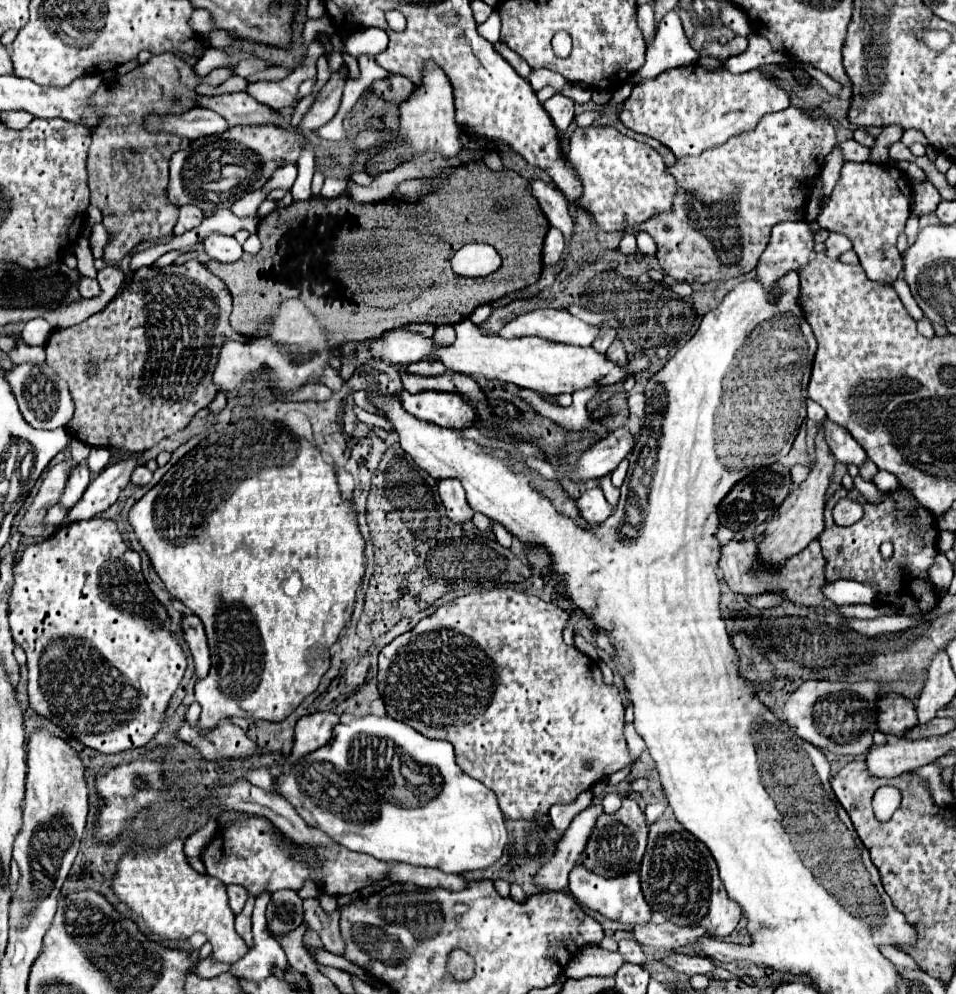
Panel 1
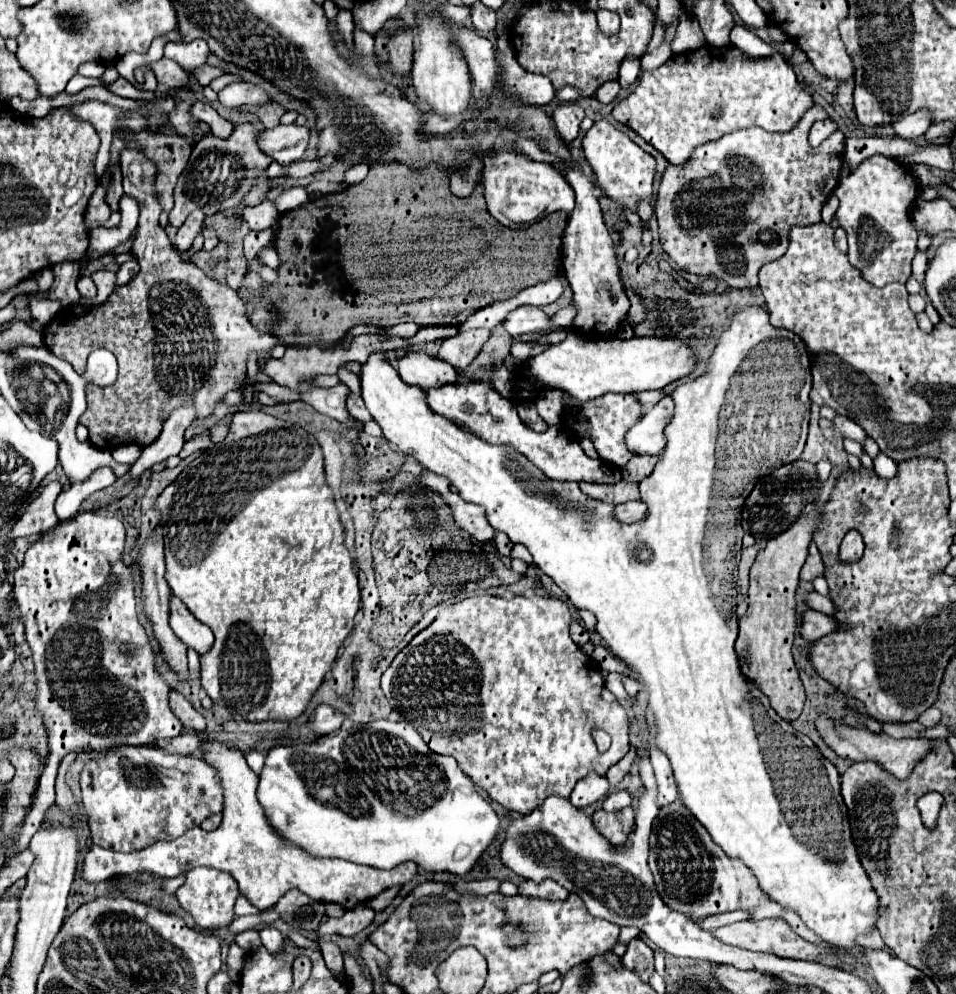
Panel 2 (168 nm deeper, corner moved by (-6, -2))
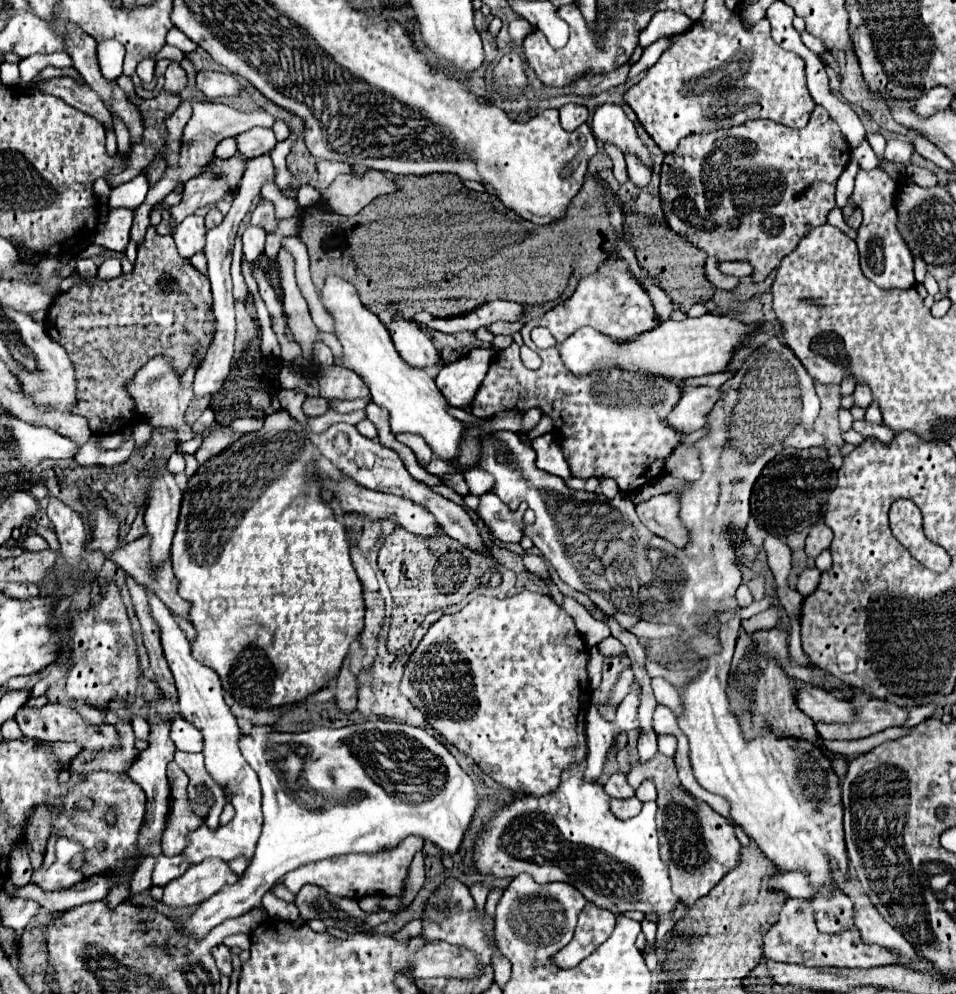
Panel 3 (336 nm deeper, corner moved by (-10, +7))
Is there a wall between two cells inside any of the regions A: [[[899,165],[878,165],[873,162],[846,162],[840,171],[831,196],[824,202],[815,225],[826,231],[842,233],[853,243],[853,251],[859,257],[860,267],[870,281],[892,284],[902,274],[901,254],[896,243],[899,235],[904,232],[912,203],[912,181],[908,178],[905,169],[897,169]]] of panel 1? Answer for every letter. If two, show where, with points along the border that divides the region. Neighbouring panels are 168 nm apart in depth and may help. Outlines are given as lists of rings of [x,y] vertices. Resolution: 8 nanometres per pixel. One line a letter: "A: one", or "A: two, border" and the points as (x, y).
A: one

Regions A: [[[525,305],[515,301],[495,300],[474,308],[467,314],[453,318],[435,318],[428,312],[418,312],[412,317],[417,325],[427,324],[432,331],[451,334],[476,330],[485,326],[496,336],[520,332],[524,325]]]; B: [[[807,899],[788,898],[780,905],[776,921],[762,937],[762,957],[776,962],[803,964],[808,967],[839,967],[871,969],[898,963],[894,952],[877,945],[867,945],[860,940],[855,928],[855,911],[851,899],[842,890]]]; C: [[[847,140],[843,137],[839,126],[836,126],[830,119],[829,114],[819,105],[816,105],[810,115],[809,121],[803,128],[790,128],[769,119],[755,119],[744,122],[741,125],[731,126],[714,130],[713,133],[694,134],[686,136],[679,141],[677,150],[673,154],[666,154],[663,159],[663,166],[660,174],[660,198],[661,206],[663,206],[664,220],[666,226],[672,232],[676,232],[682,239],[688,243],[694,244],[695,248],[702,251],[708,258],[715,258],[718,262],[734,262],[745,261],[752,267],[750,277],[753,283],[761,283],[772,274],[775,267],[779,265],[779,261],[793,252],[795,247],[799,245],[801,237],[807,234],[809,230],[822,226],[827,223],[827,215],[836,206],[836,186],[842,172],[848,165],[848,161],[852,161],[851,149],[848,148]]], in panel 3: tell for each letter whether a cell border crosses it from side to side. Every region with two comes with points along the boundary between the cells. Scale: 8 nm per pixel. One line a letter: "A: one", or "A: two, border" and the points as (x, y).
A: two, border (522, 321), (498, 320), (485, 326)
B: two, border (806, 899), (813, 909), (814, 925), (823, 933), (835, 933), (847, 928), (854, 928)
C: one

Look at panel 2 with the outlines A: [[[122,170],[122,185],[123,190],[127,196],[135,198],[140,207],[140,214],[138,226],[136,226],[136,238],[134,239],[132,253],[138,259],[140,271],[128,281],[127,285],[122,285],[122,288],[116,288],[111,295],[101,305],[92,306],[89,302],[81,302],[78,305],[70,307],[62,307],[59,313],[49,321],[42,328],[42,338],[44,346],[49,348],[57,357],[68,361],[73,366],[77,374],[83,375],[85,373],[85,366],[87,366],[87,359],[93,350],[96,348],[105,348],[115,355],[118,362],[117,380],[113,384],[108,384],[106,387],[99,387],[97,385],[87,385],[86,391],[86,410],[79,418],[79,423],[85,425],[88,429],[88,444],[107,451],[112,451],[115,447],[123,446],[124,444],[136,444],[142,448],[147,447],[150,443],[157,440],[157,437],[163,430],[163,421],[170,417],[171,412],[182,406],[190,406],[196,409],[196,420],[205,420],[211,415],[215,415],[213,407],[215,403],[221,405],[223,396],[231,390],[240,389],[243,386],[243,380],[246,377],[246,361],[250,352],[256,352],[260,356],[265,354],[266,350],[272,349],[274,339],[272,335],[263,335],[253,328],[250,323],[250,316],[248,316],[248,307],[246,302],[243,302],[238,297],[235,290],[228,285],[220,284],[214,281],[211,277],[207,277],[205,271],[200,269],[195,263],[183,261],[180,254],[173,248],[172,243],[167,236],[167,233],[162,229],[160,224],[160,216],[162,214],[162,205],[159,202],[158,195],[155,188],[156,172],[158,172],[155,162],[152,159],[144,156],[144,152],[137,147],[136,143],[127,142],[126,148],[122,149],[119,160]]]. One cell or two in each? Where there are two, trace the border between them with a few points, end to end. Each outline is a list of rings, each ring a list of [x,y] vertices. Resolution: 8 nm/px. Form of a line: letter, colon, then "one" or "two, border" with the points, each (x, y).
A: one

